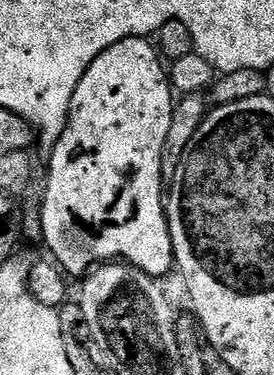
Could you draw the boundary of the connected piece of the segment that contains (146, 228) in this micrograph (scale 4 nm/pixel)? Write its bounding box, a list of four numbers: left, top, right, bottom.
[40,38,174,276]

